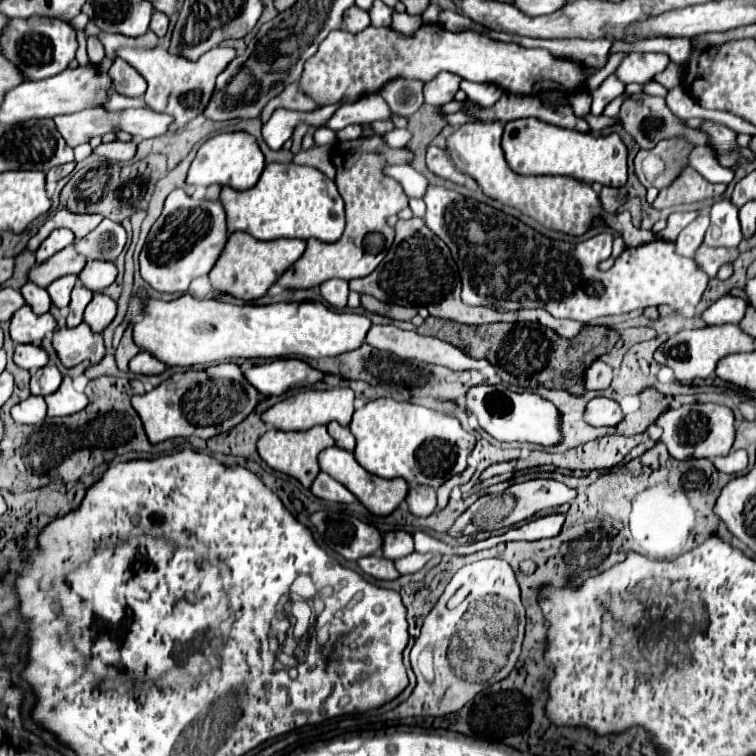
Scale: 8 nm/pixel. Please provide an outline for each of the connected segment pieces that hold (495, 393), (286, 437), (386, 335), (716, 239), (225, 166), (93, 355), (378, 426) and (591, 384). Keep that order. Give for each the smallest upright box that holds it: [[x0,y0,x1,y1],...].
[[466,385,560,445],[258,425,334,487],[366,325,486,369],[704,199,742,247],[188,131,264,189],[52,323,104,367],[350,399,476,489],[584,361,614,391]]

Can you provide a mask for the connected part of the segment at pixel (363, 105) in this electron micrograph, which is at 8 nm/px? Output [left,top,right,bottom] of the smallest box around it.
[326,93,392,131]

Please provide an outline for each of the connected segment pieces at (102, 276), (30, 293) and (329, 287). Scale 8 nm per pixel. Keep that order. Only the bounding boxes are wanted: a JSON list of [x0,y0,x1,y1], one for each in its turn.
[[78,261,116,293],[20,283,52,315],[320,279,348,309]]

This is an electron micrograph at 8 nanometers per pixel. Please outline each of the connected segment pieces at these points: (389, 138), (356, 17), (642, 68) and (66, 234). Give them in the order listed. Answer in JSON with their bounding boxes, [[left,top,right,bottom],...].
[[384,129,412,149],[344,5,370,33],[616,53,670,83],[36,229,74,263]]

